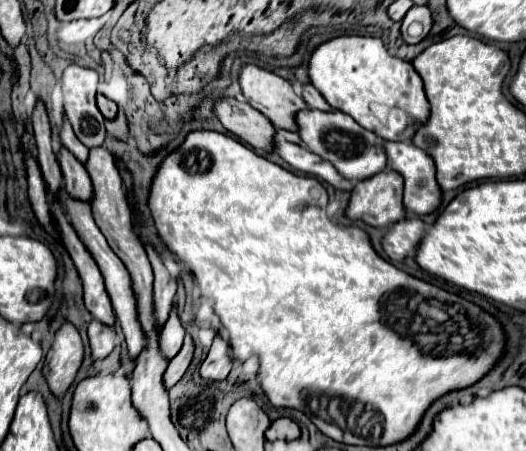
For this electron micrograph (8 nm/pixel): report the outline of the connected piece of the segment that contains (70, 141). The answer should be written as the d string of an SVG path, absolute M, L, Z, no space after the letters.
M64 116L62 118L62 126L60 126L60 140L62 140L62 144L80 160L80 162L86 162L86 152L88 152L88 148L86 146L82 146L80 144L80 140L74 136L74 132L72 132L72 126L70 126L70 122L68 122L68 118Z

